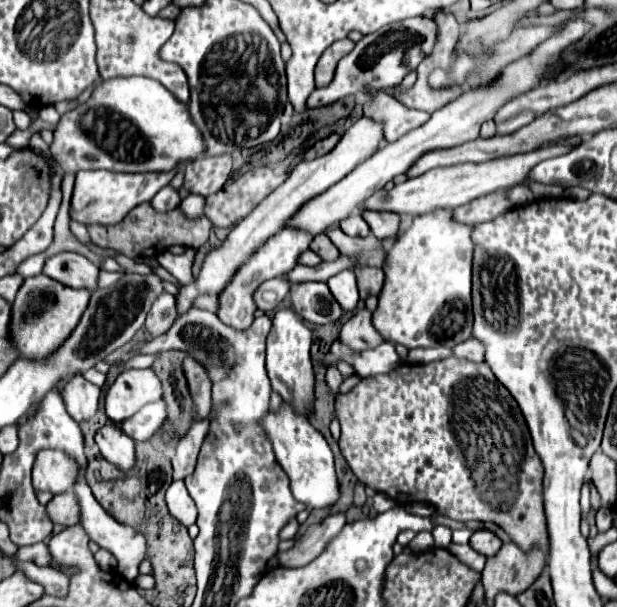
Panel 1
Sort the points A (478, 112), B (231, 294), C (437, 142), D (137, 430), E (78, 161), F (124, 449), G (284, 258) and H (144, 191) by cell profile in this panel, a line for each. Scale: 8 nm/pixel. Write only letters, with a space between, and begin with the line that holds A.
A C
B G
D
E
F
H

